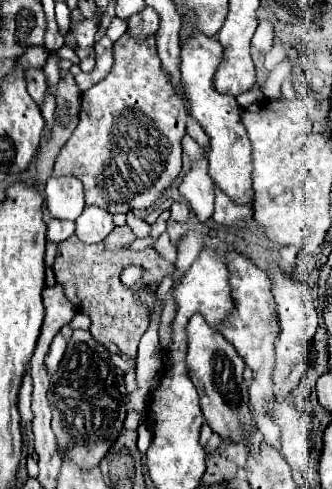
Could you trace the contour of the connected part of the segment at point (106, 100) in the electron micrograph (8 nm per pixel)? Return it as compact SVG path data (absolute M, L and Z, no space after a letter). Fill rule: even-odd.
M127 34L113 46L113 68L93 88L83 92L79 124L55 158L53 176L77 176L85 188L85 204L99 206L111 214L151 208L181 172L181 140L189 124L185 102L171 90L169 78L161 68L155 36L147 42L131 42Z

